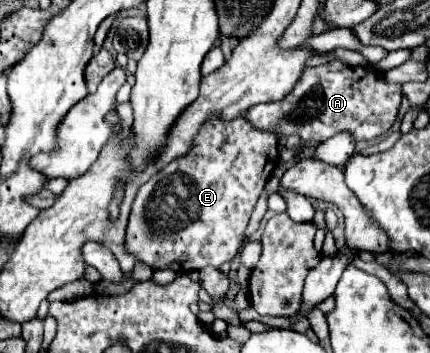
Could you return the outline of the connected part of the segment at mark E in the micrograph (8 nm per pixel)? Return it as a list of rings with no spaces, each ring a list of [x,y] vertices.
[[[243,115],[229,123],[209,119],[201,127],[199,143],[193,145],[189,155],[175,159],[139,187],[129,215],[125,251],[151,269],[173,269],[179,275],[207,265],[221,267],[225,261],[231,261],[245,241],[251,211],[263,193],[275,163],[279,161],[277,145],[279,141],[271,133],[253,129]]]

